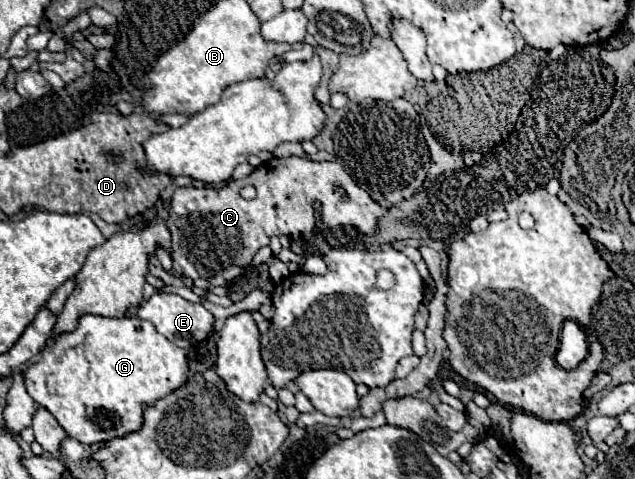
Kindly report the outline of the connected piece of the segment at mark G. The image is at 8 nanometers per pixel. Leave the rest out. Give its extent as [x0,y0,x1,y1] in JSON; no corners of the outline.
[23,314,191,444]

